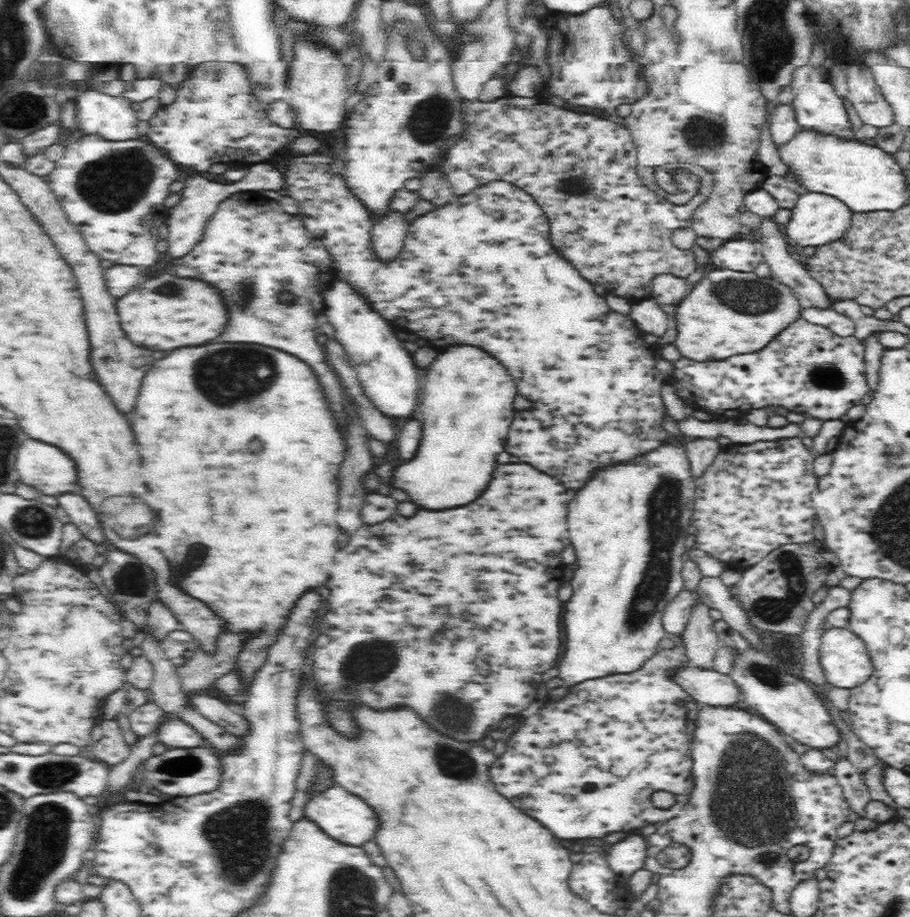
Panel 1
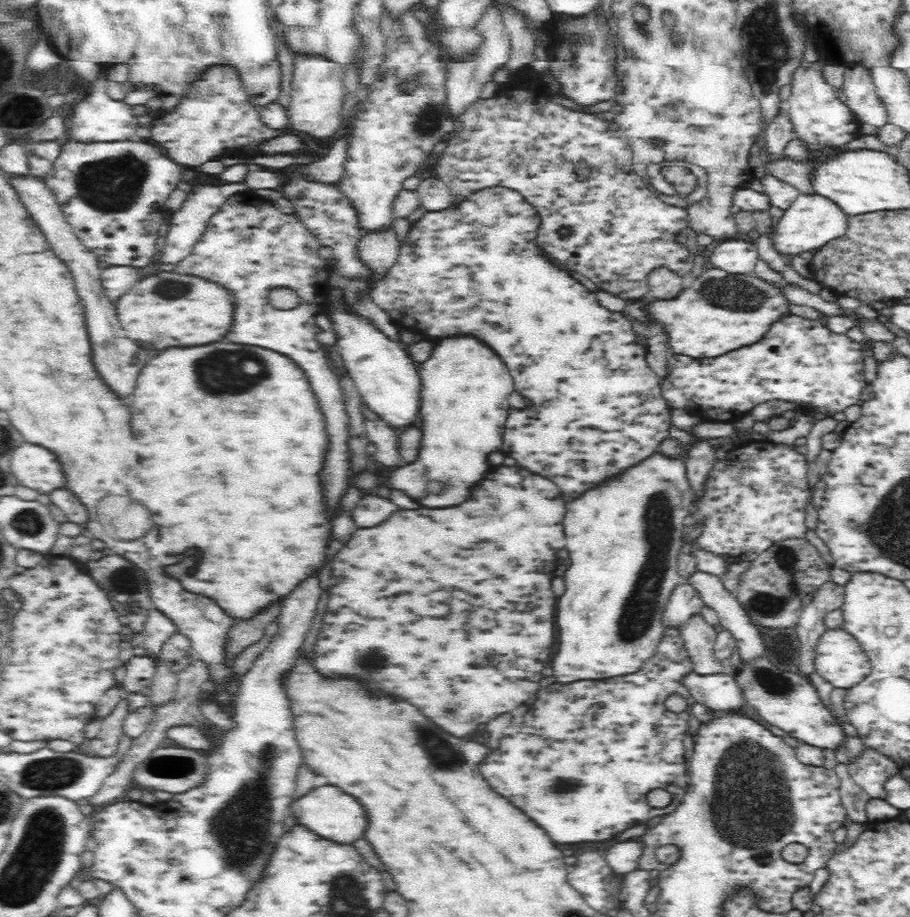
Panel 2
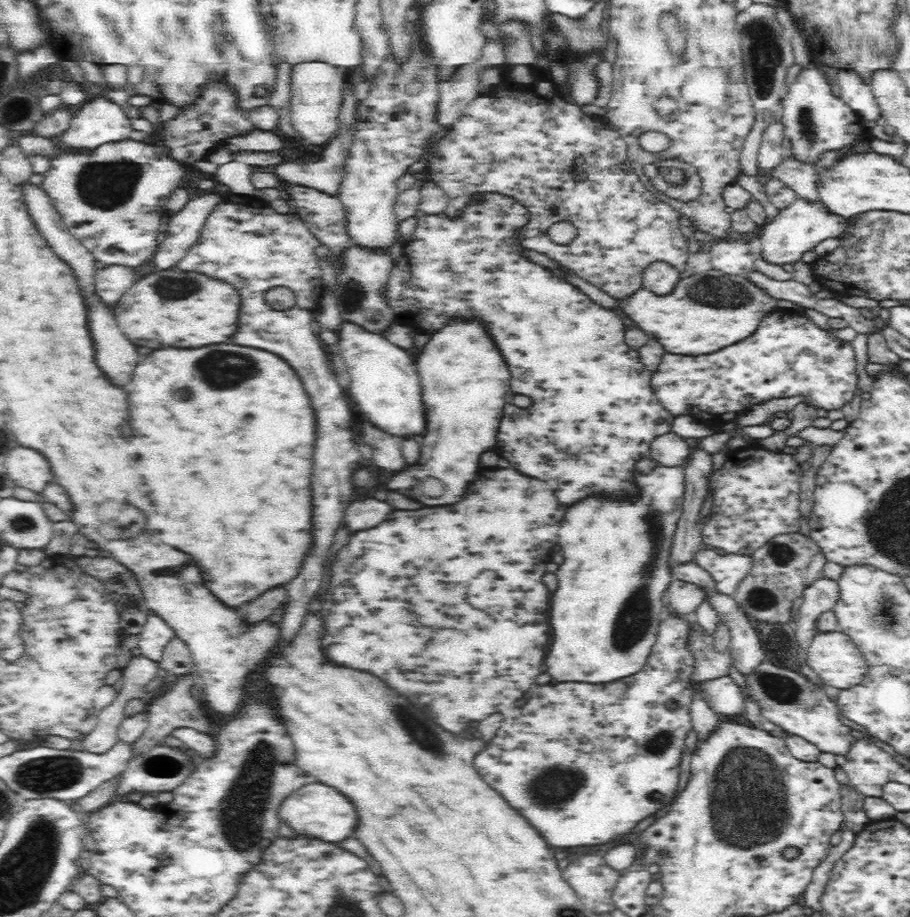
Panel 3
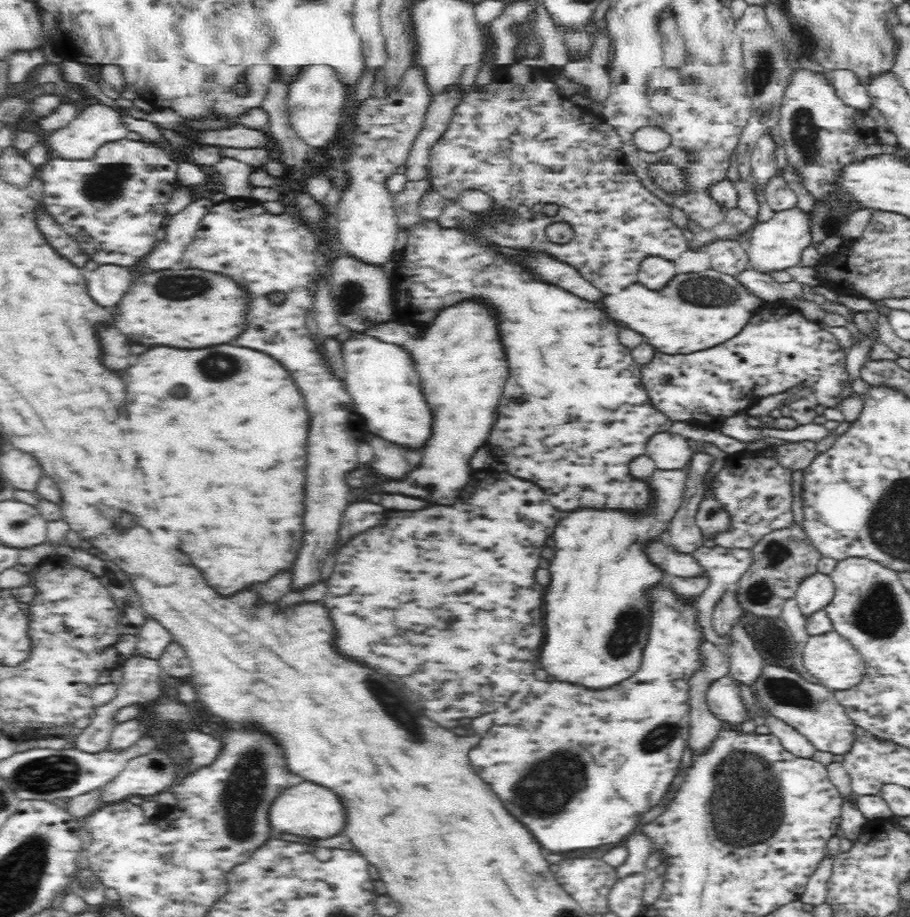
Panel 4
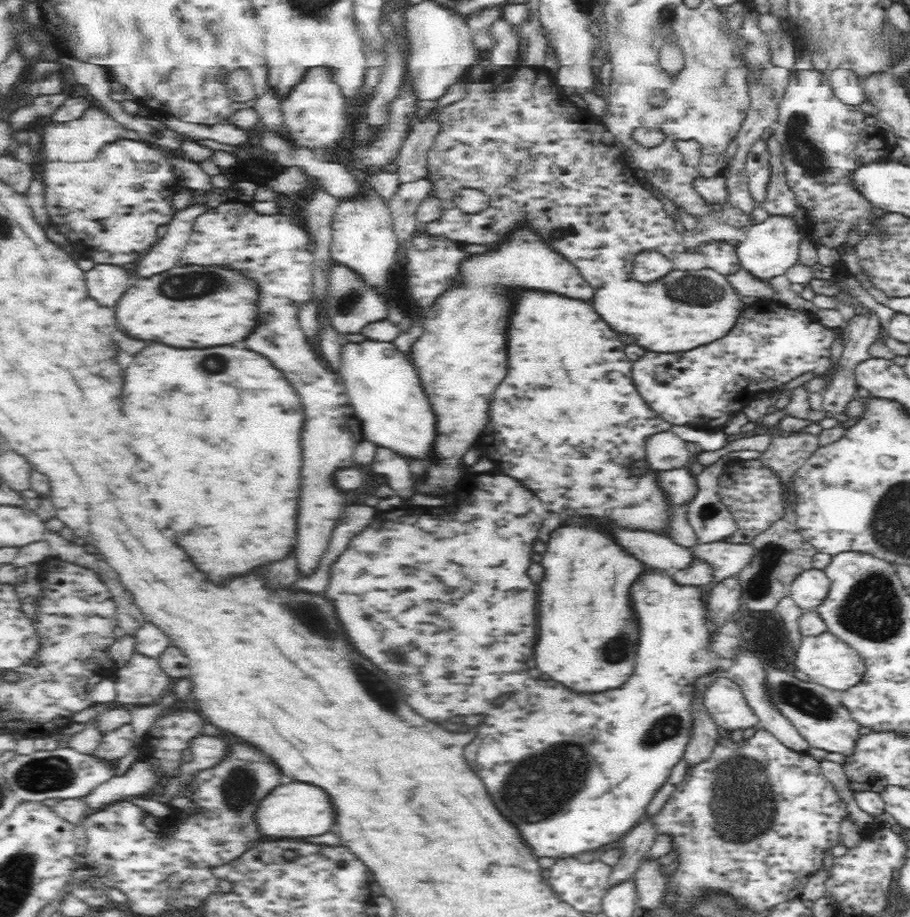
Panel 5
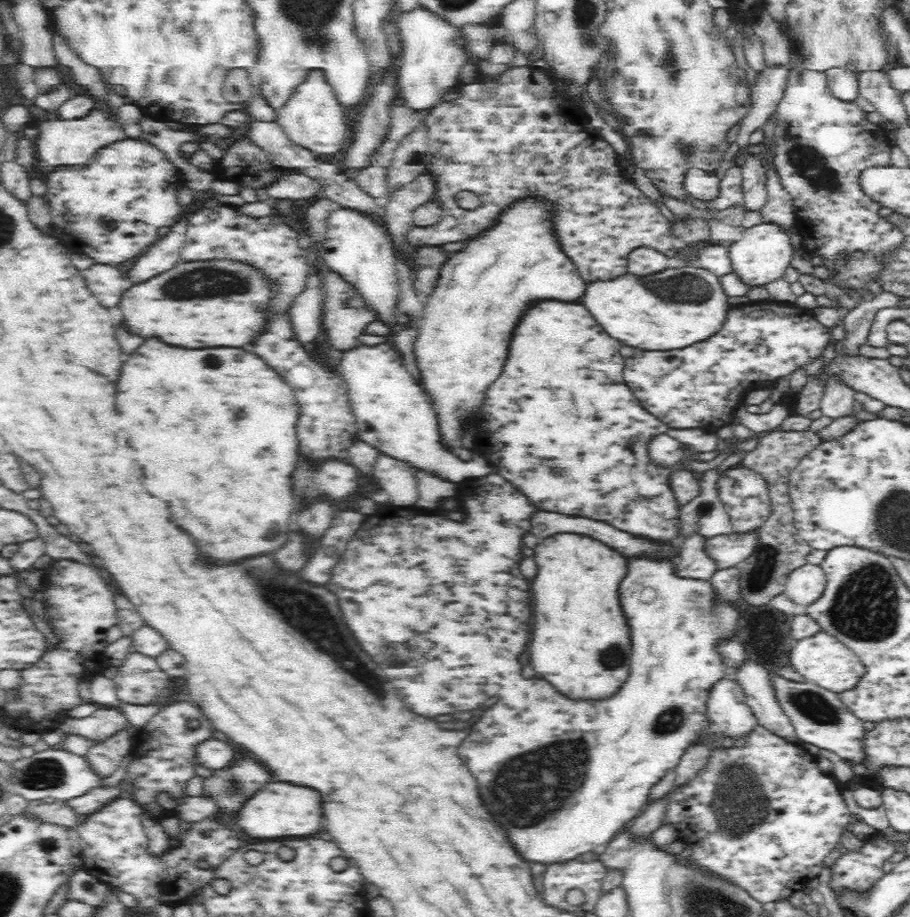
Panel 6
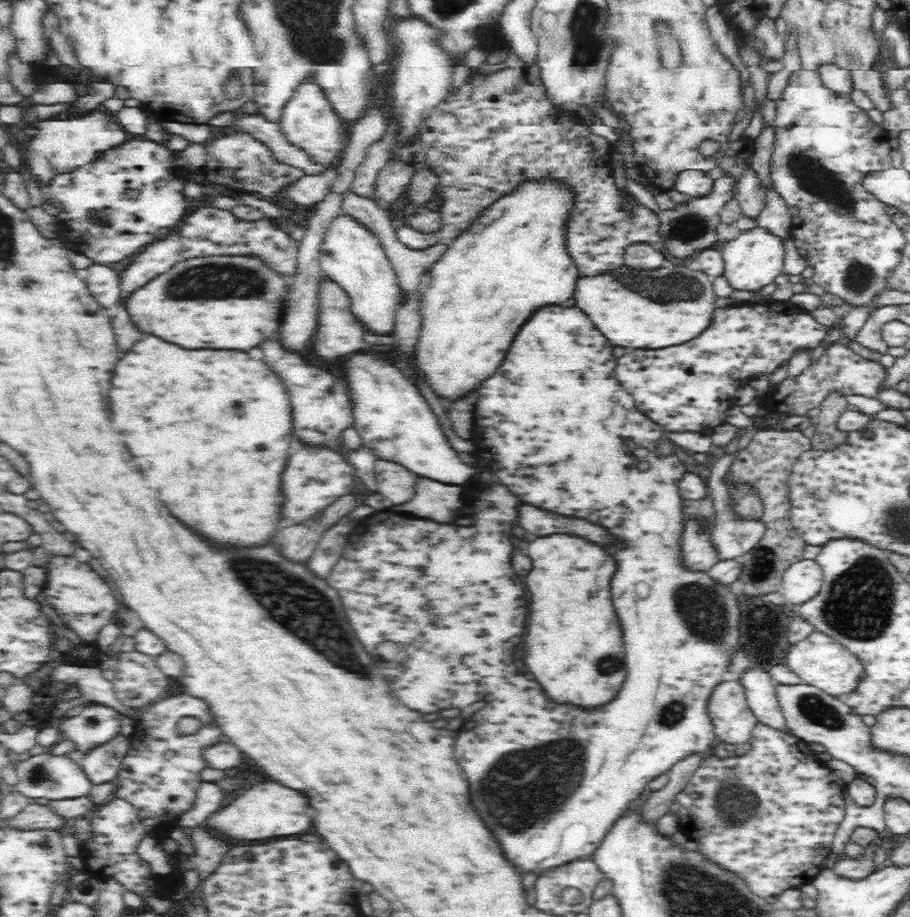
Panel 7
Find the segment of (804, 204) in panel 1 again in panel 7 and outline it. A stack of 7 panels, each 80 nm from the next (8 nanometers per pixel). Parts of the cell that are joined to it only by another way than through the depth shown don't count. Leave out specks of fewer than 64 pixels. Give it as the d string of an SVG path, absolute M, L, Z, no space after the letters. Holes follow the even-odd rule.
M755 227L743 231L735 240L720 243L718 251L724 262L722 277L733 292L758 292L764 286L775 282L783 273L784 244L780 238L772 236L763 228Z

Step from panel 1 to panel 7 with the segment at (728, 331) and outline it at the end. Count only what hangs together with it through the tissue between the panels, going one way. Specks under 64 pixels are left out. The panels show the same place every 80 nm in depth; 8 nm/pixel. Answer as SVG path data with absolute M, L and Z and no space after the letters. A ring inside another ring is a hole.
M668 264L652 270L632 269L624 265L604 274L608 276L577 277L572 298L574 306L594 322L608 344L622 348L664 348L682 344L708 328L716 307L716 295L704 273L688 266Z

